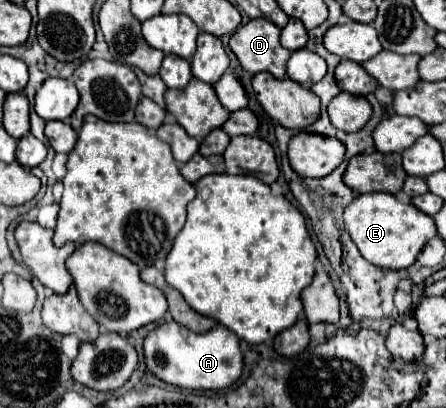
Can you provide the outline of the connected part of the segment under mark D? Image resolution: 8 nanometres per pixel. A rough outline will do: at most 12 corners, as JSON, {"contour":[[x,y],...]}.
{"contour":[[250,20],[230,50],[250,74],[286,78],[290,52],[280,28]]}

